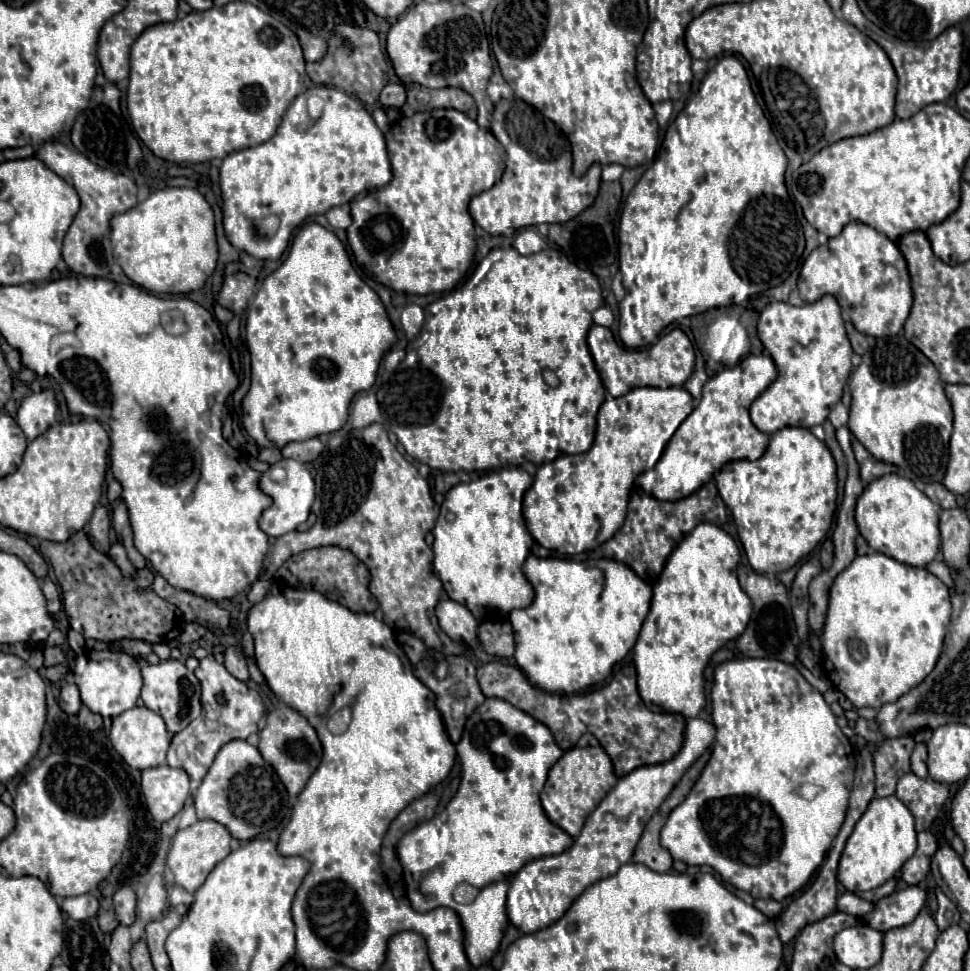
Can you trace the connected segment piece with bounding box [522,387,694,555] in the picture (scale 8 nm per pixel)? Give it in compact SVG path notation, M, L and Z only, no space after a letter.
M640 387L618 399L604 401L598 411L598 429L590 451L586 451L584 455L560 455L558 459L540 465L532 487L524 495L522 513L526 519L526 527L536 542L562 555L584 553L606 543L620 529L620 523L624 523L626 507L630 501L630 487L636 475L656 465L666 443L670 441L678 425L692 413L692 409L692 395L684 387Z

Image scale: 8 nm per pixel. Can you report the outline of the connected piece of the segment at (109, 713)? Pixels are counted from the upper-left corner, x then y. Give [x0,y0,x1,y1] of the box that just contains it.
[72,649,142,719]

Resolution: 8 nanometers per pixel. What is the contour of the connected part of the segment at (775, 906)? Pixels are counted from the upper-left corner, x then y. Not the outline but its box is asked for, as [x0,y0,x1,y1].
[754,899,782,917]

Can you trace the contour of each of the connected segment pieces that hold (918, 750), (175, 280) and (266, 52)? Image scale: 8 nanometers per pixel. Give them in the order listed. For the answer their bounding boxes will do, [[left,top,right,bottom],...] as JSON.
[[910,743,928,779],[110,187,218,295],[128,1,304,163]]

